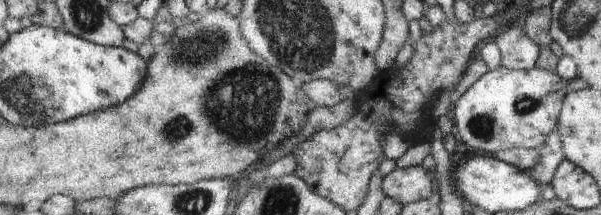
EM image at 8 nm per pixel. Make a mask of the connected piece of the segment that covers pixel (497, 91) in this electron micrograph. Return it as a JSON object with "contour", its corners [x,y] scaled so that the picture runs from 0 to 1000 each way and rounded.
{"contour":[[[894,302],[882,330],[855,330],[835,307],[827,326],[809,335],[794,367],[760,465],[755,502],[755,595],[759,633],[795,712],[820,716],[850,693],[897,693],[925,595],[932,507],[937,488],[940,409],[945,381],[933,372],[927,344]]]}

